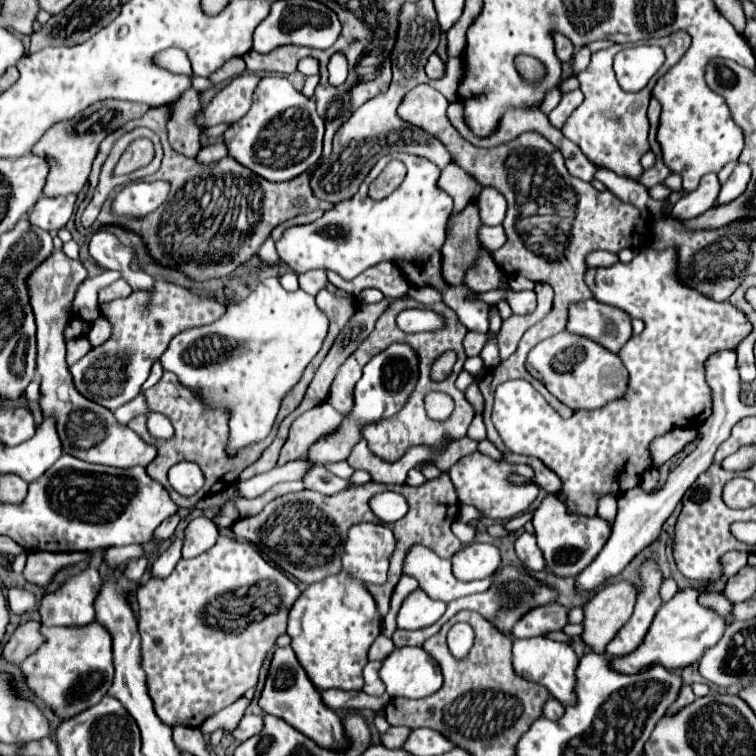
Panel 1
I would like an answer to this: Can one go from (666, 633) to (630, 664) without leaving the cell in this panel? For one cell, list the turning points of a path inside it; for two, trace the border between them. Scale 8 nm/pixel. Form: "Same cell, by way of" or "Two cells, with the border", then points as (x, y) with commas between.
Same cell, by way of (648, 649)

